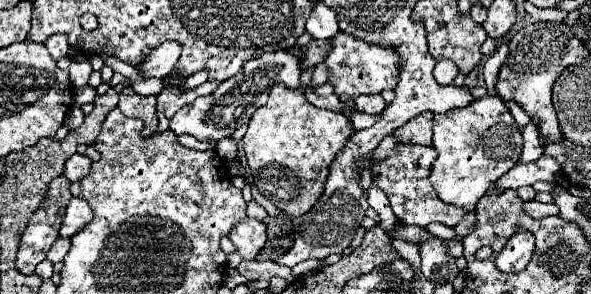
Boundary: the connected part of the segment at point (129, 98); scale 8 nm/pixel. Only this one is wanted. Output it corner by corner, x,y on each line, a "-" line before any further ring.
126,87
120,93
118,109
126,117
138,117
138,119
144,121
144,129
142,129
142,135
144,137
150,137
150,135
156,133
156,127
158,127
156,97
142,97
132,87

